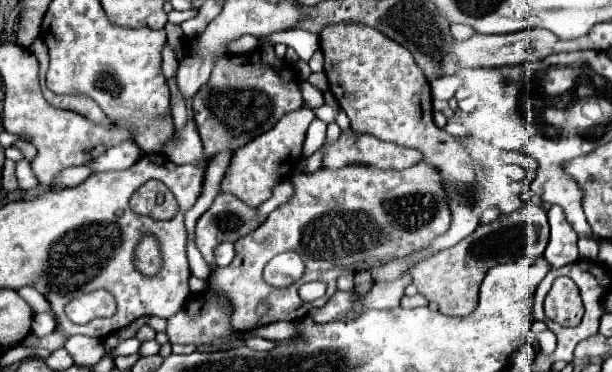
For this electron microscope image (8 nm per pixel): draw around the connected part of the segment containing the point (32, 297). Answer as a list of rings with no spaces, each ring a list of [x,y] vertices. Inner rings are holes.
[[[30,285],[20,287],[18,293],[20,293],[28,303],[32,303],[32,307],[36,309],[36,313],[44,313],[46,309],[50,309],[50,305],[48,305],[48,301],[44,299],[44,295],[42,295],[40,291],[36,291],[34,287],[30,287]]]

